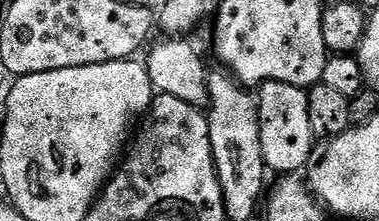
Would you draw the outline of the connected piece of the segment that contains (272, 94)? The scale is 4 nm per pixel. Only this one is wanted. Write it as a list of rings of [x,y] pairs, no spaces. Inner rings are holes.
[[[267,81],[257,89],[259,122],[261,123],[261,155],[263,164],[275,175],[295,175],[306,170],[317,139],[309,123],[307,90],[289,83]],[[299,169],[299,170],[298,170]]]

